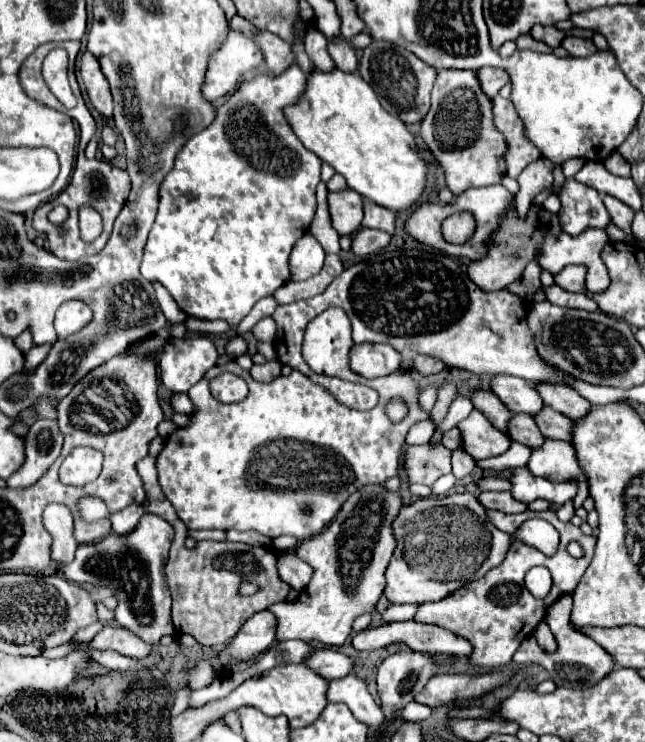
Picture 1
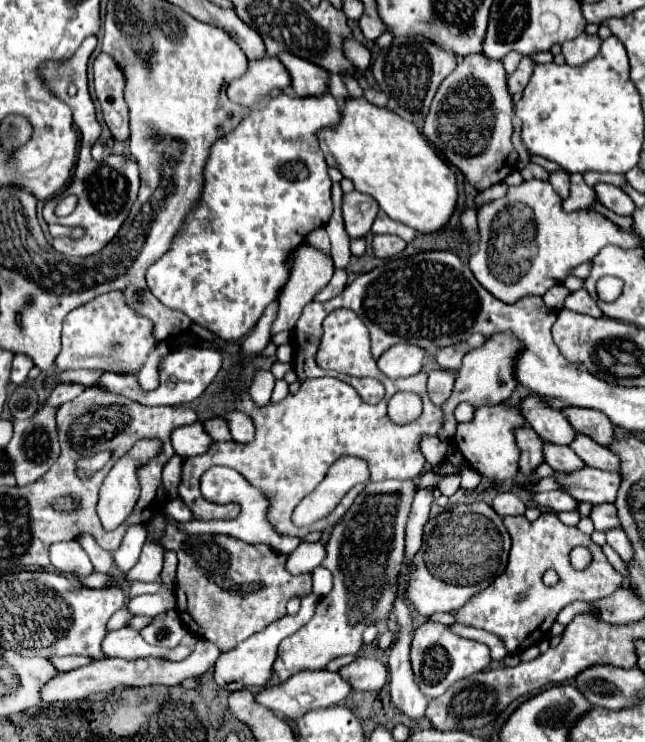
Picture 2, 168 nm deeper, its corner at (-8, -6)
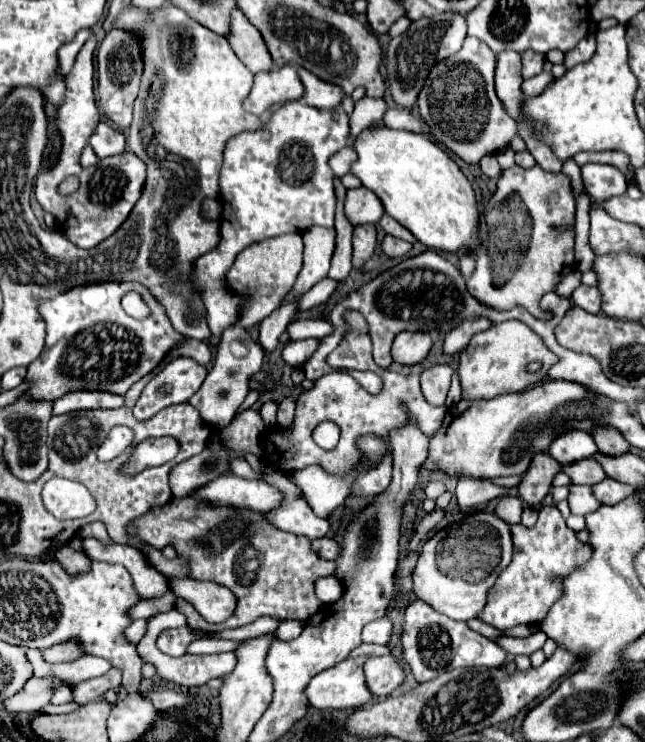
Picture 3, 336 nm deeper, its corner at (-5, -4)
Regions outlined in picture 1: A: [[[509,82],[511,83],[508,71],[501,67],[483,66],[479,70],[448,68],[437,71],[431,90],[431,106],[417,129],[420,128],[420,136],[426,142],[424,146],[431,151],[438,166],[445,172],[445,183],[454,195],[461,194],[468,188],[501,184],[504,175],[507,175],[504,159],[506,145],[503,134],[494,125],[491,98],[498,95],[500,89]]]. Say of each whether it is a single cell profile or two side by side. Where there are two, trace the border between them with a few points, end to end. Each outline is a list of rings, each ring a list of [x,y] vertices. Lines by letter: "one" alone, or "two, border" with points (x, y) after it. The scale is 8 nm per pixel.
A: two, border (477, 70), (476, 76), (480, 87), (490, 99)

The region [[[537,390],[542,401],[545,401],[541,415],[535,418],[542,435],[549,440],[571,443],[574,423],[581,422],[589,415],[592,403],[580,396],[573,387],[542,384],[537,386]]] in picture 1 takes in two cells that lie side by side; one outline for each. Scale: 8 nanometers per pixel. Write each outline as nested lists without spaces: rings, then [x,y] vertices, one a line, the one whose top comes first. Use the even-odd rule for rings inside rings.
[[[542,384],[537,386],[538,393],[545,406],[550,406],[555,412],[560,412],[572,423],[579,423],[589,415],[592,403],[580,396],[573,387],[555,386],[555,384]]]
[[[550,406],[542,408],[541,415],[535,418],[535,424],[546,439],[562,441],[562,443],[573,441],[574,423],[567,419],[567,416],[550,409]]]

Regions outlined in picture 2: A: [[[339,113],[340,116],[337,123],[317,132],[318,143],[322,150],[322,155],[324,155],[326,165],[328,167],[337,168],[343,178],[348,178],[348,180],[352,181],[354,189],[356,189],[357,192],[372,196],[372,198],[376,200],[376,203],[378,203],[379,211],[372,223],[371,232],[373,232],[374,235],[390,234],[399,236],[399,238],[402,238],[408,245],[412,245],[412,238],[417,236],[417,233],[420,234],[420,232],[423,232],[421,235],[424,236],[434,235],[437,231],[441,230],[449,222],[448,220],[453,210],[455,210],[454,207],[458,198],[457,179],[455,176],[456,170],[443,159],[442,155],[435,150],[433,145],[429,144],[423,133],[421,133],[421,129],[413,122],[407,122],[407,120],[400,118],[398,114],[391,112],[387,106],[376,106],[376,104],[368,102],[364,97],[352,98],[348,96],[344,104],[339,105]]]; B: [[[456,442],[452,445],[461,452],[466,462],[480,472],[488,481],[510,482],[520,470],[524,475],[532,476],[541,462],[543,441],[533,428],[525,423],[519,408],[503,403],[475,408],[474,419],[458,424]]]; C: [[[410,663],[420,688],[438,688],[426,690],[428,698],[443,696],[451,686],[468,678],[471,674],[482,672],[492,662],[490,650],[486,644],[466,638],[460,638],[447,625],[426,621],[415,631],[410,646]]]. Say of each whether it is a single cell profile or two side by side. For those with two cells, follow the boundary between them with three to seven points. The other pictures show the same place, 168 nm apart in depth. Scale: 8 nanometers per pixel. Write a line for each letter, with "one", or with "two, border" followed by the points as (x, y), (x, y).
A: two, border (379, 209), (382, 209), (393, 219), (409, 225), (417, 232)
B: two, border (525, 424), (519, 426), (513, 432), (514, 441), (519, 450), (519, 469)
C: one

